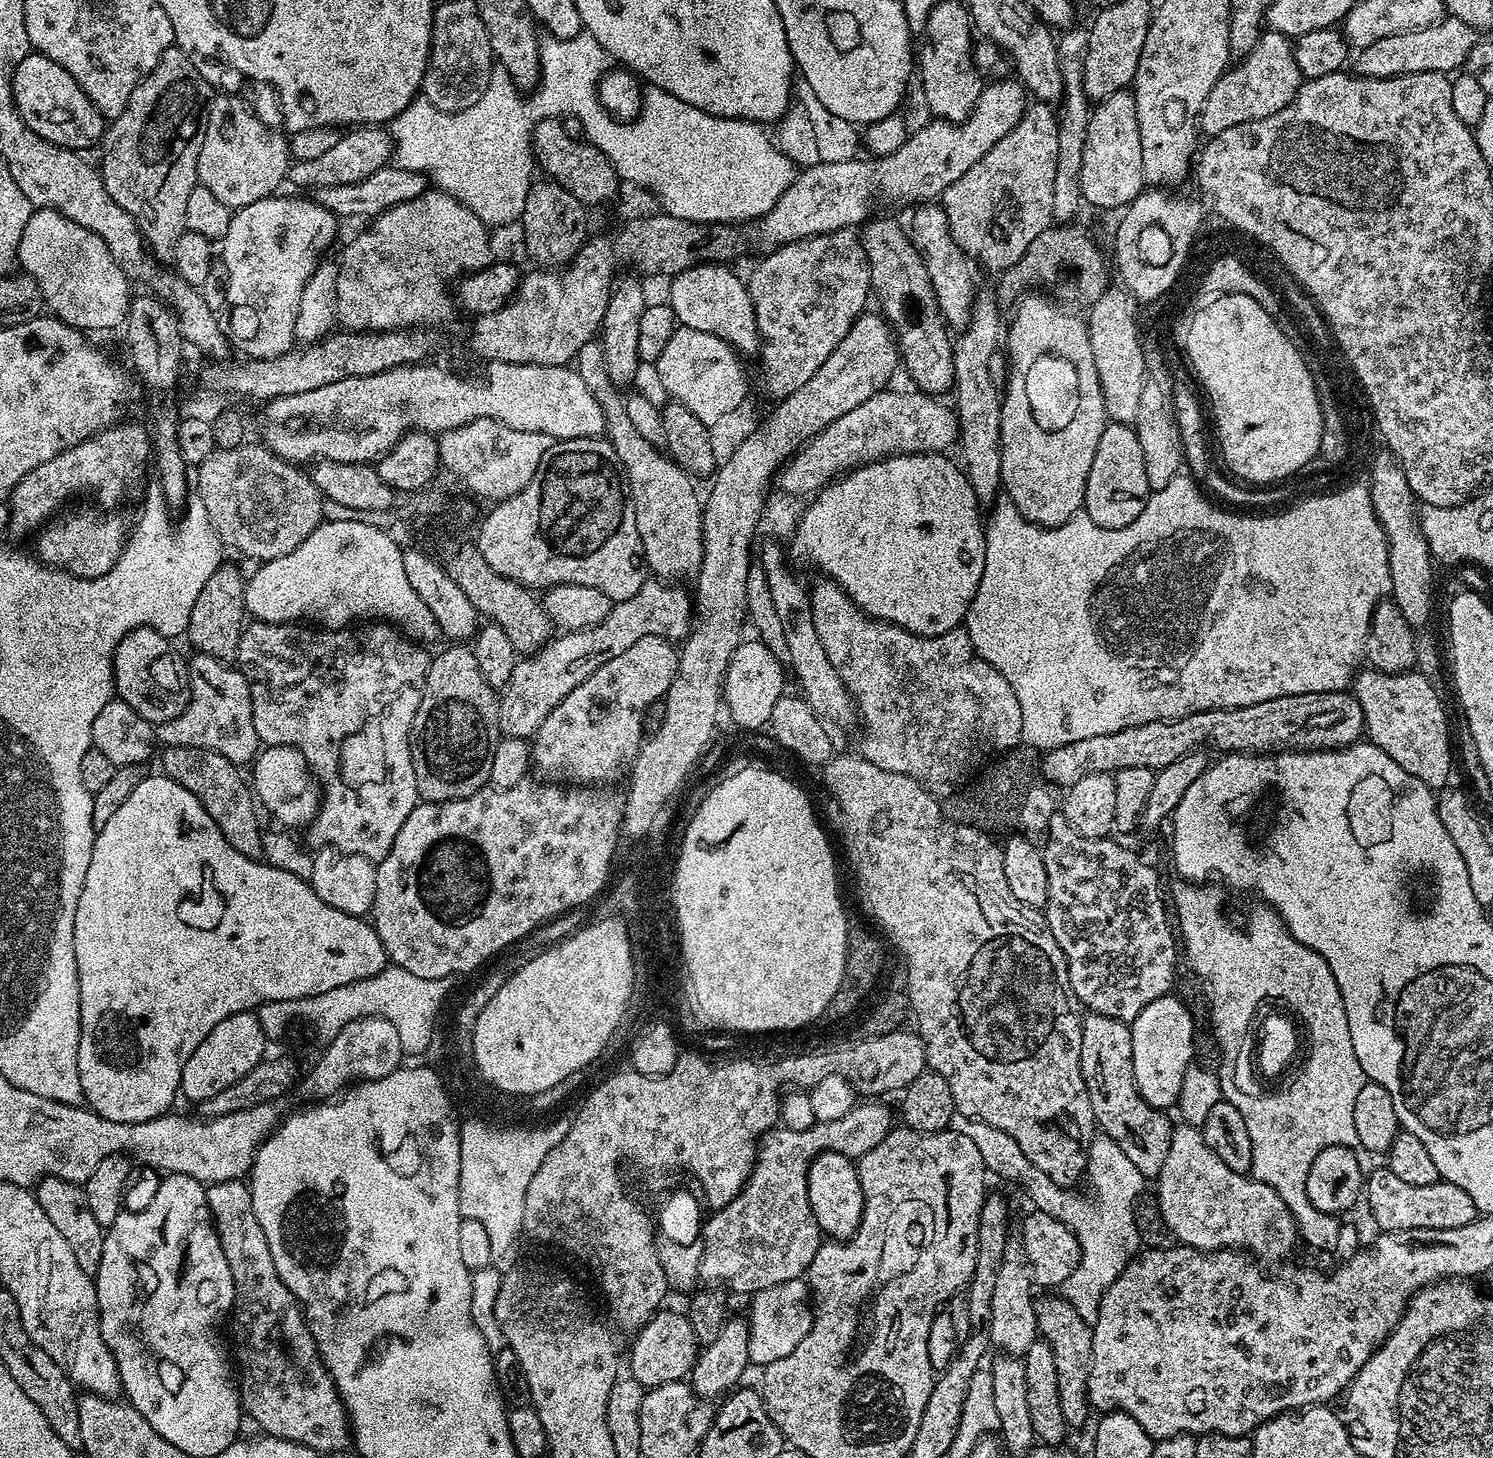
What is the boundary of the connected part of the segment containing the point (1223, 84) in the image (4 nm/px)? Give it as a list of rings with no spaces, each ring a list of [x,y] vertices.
[[[1265,31],[1260,41],[1239,62],[1225,70],[1214,90],[1210,90],[1210,98],[1206,98],[1202,106],[1199,131],[1211,138],[1222,134],[1222,130],[1230,130],[1230,126],[1270,118],[1270,114],[1278,114],[1278,110],[1292,101],[1301,83],[1293,41],[1281,32]]]

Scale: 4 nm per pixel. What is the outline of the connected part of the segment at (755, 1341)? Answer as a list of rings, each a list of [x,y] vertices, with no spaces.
[[[803,1279],[778,1282],[778,1286],[763,1288],[751,1297],[752,1309],[746,1315],[748,1325],[748,1359],[753,1365],[767,1366],[786,1358],[806,1334],[810,1334],[814,1301]]]

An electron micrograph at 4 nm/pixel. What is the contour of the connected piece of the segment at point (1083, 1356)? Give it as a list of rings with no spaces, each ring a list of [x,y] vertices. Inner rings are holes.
[[[1044,1294],[1036,1300],[1036,1330],[1042,1339],[1054,1350],[1054,1363],[1058,1369],[1058,1399],[1062,1405],[1062,1414],[1069,1429],[1076,1430],[1088,1420],[1090,1405],[1088,1402],[1088,1375],[1092,1369],[1092,1330],[1059,1294]]]

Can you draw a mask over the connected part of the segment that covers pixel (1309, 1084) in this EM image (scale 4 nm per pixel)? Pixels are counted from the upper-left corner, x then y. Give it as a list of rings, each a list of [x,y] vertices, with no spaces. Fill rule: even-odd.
[[[1260,902],[1251,911],[1258,916],[1256,922],[1260,922],[1260,988],[1252,988],[1252,992],[1225,994],[1220,992],[1220,988],[1216,988],[1216,984],[1207,984],[1206,992],[1210,997],[1210,1025],[1212,1024],[1213,1030],[1216,1031],[1216,1040],[1221,1044],[1220,1052],[1224,1055],[1220,1060],[1220,1068],[1218,1067],[1220,1091],[1223,1099],[1230,1101],[1238,1109],[1238,1114],[1242,1114],[1242,1119],[1246,1121],[1246,1131],[1250,1134],[1254,1150],[1250,1175],[1253,1180],[1275,1190],[1282,1202],[1294,1202],[1294,1192],[1296,1188],[1302,1188],[1302,1180],[1306,1180],[1306,1174],[1310,1174],[1310,1166],[1314,1166],[1314,1158],[1318,1158],[1318,1154],[1322,1154],[1327,1148],[1343,1144],[1351,1149],[1357,1147],[1354,1101],[1358,1099],[1358,1093],[1362,1091],[1366,1077],[1358,1057],[1354,1054],[1342,994],[1338,990],[1338,982],[1334,982],[1334,974],[1330,974],[1326,958],[1319,956],[1313,948],[1307,948],[1305,944],[1295,940],[1288,933],[1287,924],[1276,913],[1275,908]],[[1262,990],[1268,992],[1268,996],[1260,996]],[[1271,1004],[1277,1004],[1280,1007],[1277,1009],[1291,1013],[1301,1029],[1308,1028],[1308,1061],[1305,1062],[1304,1069],[1285,1088],[1278,1092],[1263,1092],[1252,1081],[1251,1076],[1251,1072],[1254,1072],[1254,1021],[1257,1019],[1256,1007]]]

